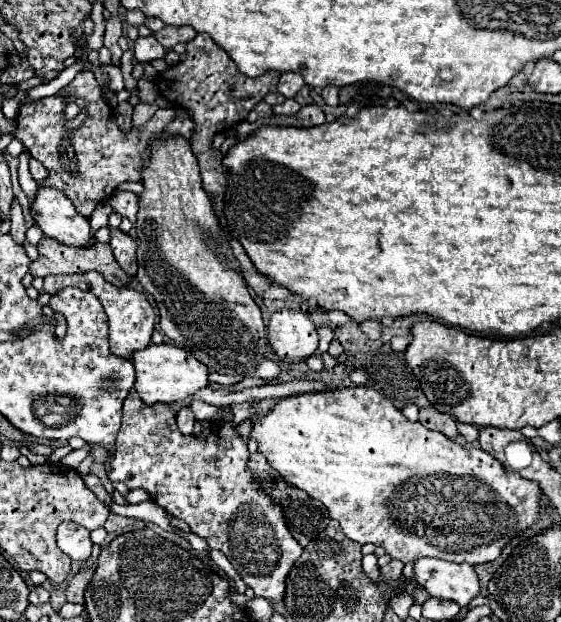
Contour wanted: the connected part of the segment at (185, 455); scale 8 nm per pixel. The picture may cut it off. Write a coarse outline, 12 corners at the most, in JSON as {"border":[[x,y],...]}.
{"border":[[277,399],[183,437],[165,403],[123,403],[111,481],[285,599],[303,547],[255,487],[233,431]]}

